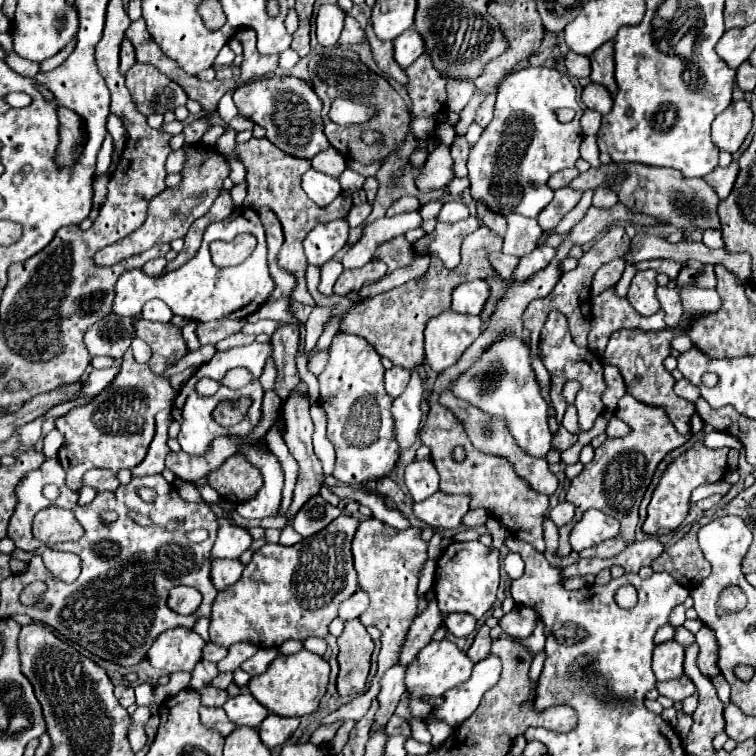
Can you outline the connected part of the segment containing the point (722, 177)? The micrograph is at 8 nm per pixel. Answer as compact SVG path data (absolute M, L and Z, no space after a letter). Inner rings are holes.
M732 161L728 167L716 167L704 179L714 187L714 191L718 193L718 197L724 199L732 191L732 185L736 181L736 173L738 173L738 163Z

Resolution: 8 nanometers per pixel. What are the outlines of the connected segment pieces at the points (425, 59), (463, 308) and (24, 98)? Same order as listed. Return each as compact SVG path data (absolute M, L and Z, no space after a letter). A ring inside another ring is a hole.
M424 53L416 63L404 69L408 75L408 81L404 89L410 95L412 101L412 113L416 117L436 117L436 113L446 111L446 83L448 79L434 69L434 63L430 61L430 55Z
M472 281L458 285L452 295L452 309L458 313L480 315L490 297L490 287L486 281Z
M10 93L4 97L4 101L10 105L10 107L28 107L30 105L30 95L26 93Z

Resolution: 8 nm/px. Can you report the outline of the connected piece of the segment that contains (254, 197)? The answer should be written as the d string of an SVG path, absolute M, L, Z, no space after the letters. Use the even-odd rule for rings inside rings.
M266 137L264 139L250 139L246 143L236 143L236 153L238 153L238 159L242 161L242 165L246 167L246 183L248 183L248 195L244 199L244 205L250 207L250 209L260 209L260 207L268 207L272 209L282 227L284 227L284 245L278 253L278 265L290 273L296 275L298 279L298 285L292 293L292 299L298 301L298 303L304 303L304 305L310 305L314 307L316 301L312 299L312 295L308 293L306 289L306 281L304 281L304 269L306 269L306 257L304 257L304 249L302 249L302 241L304 237L318 225L318 223L326 223L326 221L332 221L332 219L342 219L348 215L350 207L352 207L352 201L350 201L350 195L348 193L342 193L340 197L336 197L332 201L330 207L318 207L314 201L308 199L308 195L304 193L302 185L300 185L300 177L304 171L308 171L310 167L310 161L306 159L300 159L300 157L292 157L284 151L280 151L276 145L272 145Z

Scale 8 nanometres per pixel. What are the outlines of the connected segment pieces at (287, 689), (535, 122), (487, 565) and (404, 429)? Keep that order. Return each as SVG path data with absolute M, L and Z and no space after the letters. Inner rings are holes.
M302 649L300 653L294 655L278 655L262 675L250 679L248 689L270 713L286 717L304 717L316 711L320 699L326 693L328 675L330 675L328 661L324 661L316 653Z
M526 67L506 75L498 85L494 117L470 149L468 179L472 199L504 217L510 213L538 217L554 195L546 185L550 175L574 167L580 157L578 149L584 139L580 117L576 89L564 73L548 67ZM560 107L574 109L576 117L570 123L560 123L556 119Z
M480 541L452 543L448 549L444 549L438 579L434 579L434 593L442 615L470 613L472 617L480 619L496 601L496 589L500 583L498 567L498 551L488 551L488 547L484 547Z
M410 371L410 383L404 389L404 393L394 399L392 405L392 415L396 419L396 437L402 449L410 447L416 437L418 437L418 429L420 429L420 421L422 421L422 375L416 371Z

